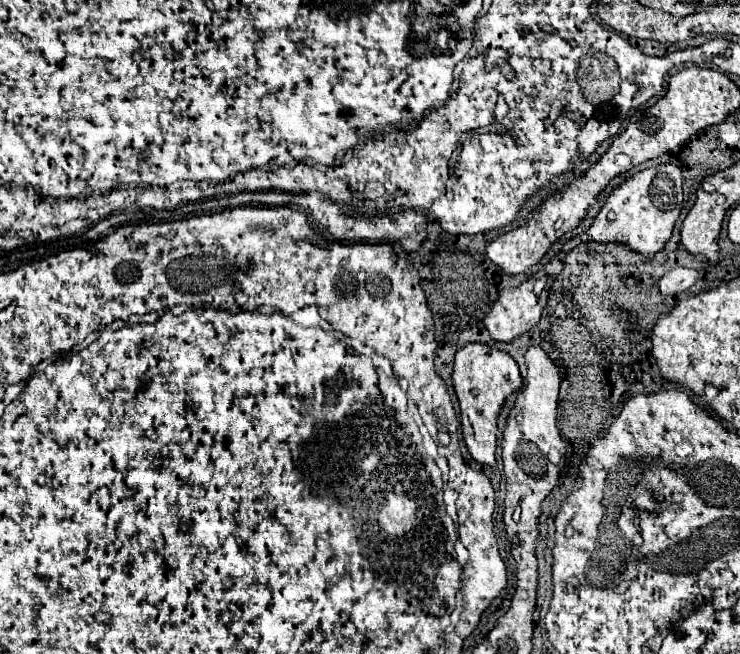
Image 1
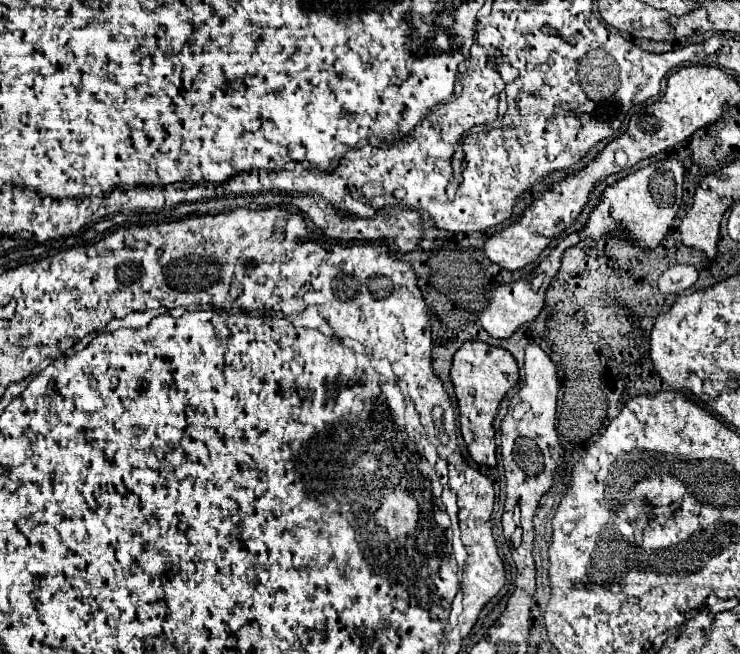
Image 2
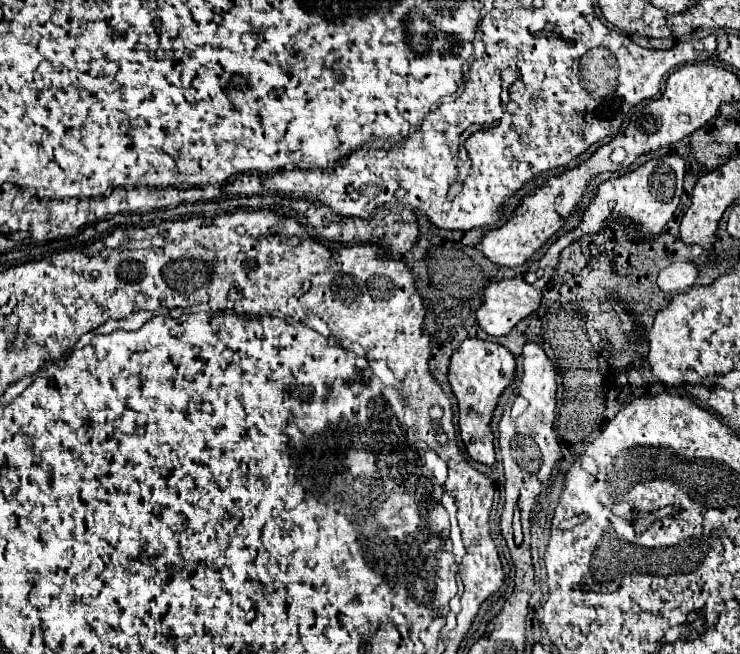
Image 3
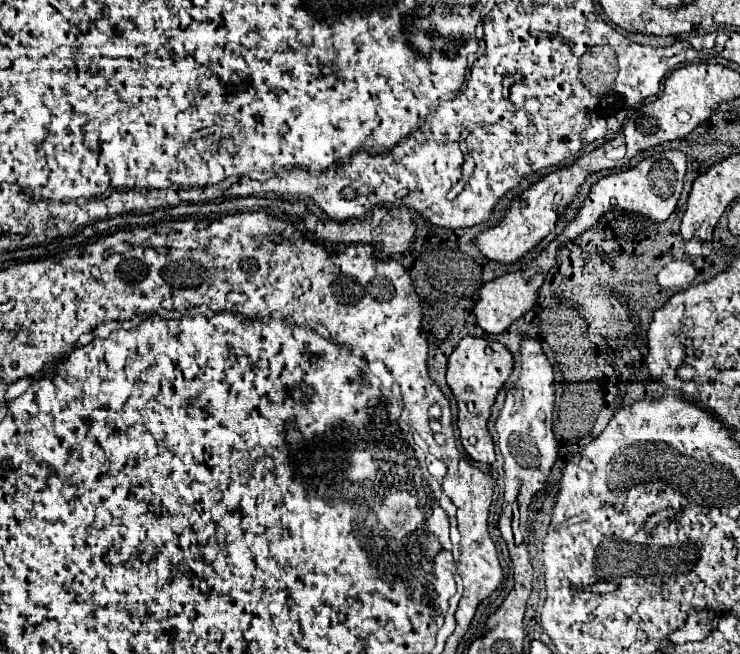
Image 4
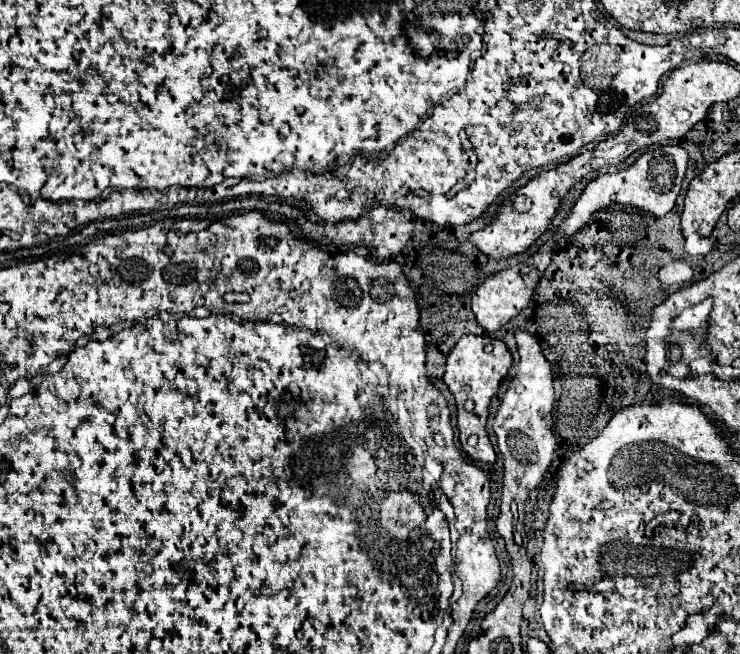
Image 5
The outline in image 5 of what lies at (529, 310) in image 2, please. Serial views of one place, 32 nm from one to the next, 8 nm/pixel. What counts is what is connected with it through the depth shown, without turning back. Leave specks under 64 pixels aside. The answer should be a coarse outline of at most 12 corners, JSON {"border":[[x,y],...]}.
{"border":[[554,238],[472,294],[478,324],[496,332],[532,304]]}

